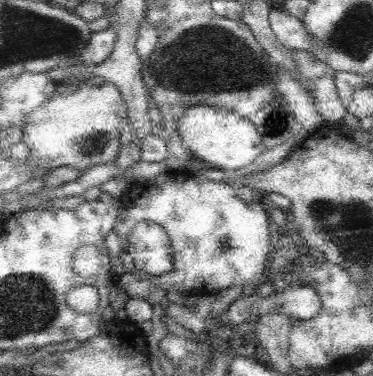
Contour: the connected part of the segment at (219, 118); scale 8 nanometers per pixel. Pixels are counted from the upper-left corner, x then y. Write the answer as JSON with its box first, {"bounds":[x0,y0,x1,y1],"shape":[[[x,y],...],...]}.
{"bounds":[178,106,266,168],"shape":[[[191,106],[186,108],[178,121],[178,131],[181,144],[188,147],[192,156],[202,161],[206,166],[214,168],[248,167],[266,148],[262,143],[256,125],[248,117],[240,117],[233,110],[208,106]]]}

